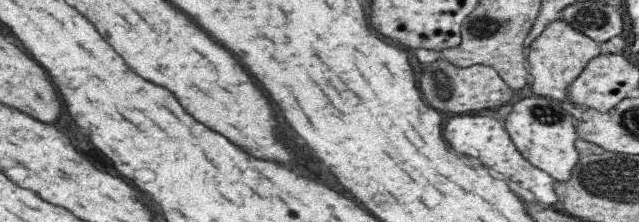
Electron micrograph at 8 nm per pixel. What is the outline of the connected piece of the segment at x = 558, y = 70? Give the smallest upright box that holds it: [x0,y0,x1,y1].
[527,18,601,106]

